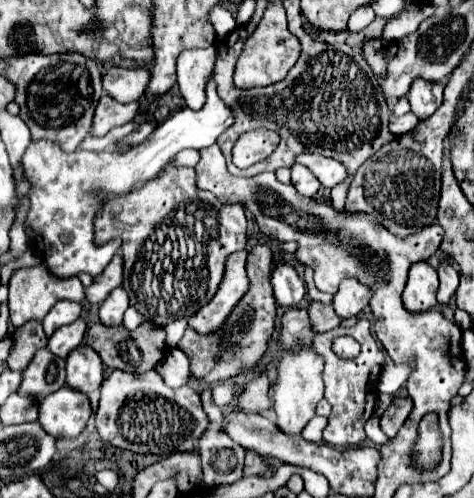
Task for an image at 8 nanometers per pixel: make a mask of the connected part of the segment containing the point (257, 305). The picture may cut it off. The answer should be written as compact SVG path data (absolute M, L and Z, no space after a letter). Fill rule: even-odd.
M257 244L251 248L247 256L247 276L249 276L249 290L235 306L237 310L231 312L231 332L233 342L223 342L219 334L213 336L201 336L199 332L193 332L193 328L185 330L185 336L177 344L179 350L183 350L189 356L191 362L191 376L205 382L205 384L217 384L231 380L239 376L243 370L255 368L263 354L267 352L271 334L275 330L277 320L277 306L271 292L271 272L273 272L273 252L269 246Z

